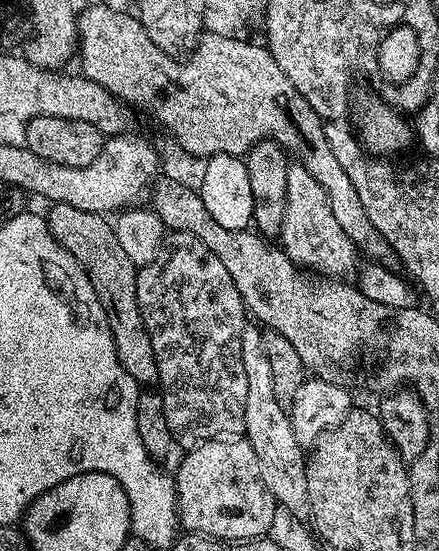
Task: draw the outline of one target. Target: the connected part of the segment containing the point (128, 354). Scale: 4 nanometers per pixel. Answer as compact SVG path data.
M53 204L47 212L51 234L81 264L87 274L103 310L107 314L107 322L111 326L111 334L115 342L115 354L133 379L141 386L157 384L157 367L151 350L151 338L147 334L147 326L143 326L143 314L139 310L137 297L137 267L127 258L123 246L119 246L119 238L115 238L112 223L100 212L75 210L75 206Z

